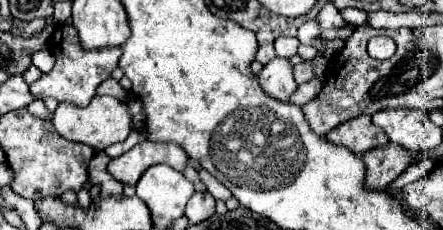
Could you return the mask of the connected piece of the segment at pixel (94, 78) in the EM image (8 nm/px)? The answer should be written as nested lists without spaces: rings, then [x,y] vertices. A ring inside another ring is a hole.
[[[59,24],[53,32],[53,44],[51,52],[55,54],[57,62],[51,72],[43,74],[37,82],[31,84],[31,92],[35,98],[51,96],[57,102],[71,102],[75,106],[87,106],[91,98],[95,96],[95,88],[111,76],[111,72],[117,68],[121,58],[121,48],[99,48],[99,50],[85,50],[81,46],[79,34],[69,24]]]

